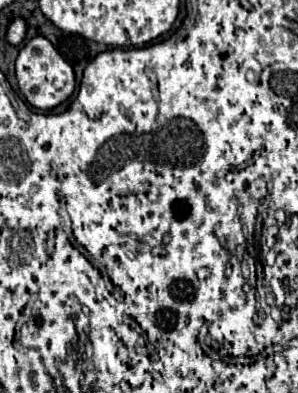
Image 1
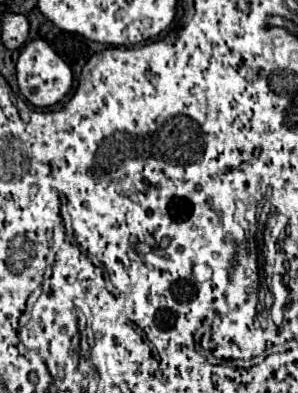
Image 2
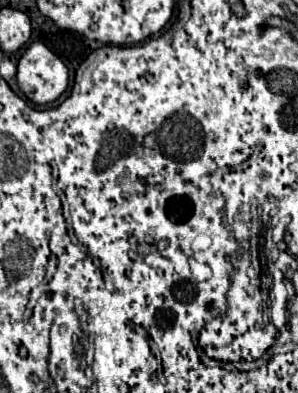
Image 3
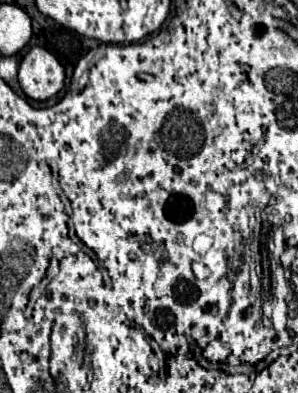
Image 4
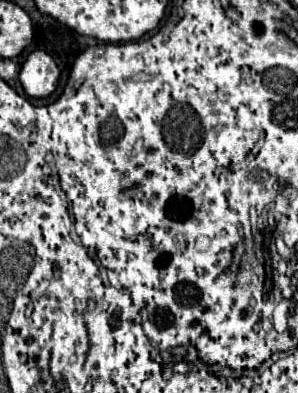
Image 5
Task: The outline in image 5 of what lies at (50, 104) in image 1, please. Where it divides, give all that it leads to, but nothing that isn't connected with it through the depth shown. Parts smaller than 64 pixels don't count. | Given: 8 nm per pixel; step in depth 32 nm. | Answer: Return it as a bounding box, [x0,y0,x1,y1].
[20,50,60,98]

